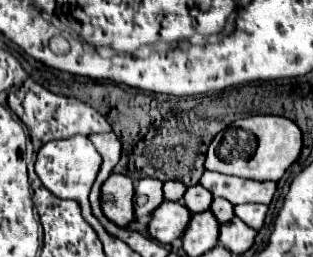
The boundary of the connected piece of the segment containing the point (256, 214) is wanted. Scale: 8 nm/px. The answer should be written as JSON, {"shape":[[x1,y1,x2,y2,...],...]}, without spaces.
{"shape":[[254,203,236,205,234,209,236,209,236,217,240,217,252,229,260,229,264,225,264,219,268,213,268,205,254,205]]}

